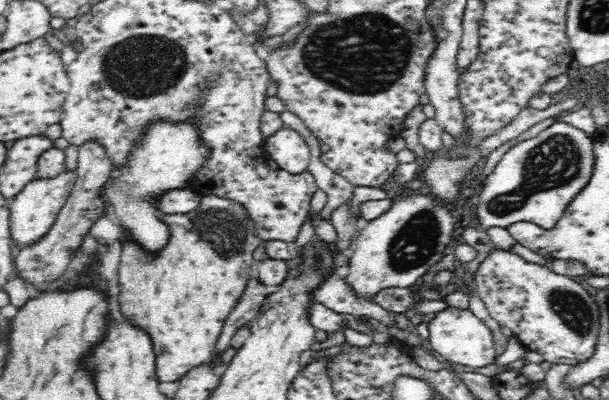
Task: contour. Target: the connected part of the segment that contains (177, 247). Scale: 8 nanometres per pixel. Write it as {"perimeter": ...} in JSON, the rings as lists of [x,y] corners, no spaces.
{"perimeter":[[[213,195],[202,196],[191,212],[161,212],[159,219],[169,226],[171,232],[167,246],[159,254],[147,254],[138,242],[123,244],[119,264],[119,302],[123,314],[151,336],[156,354],[156,373],[162,383],[180,380],[193,367],[211,359],[223,330],[223,322],[239,302],[243,288],[249,282],[254,250],[263,240],[258,237],[255,223],[242,204]]]}

